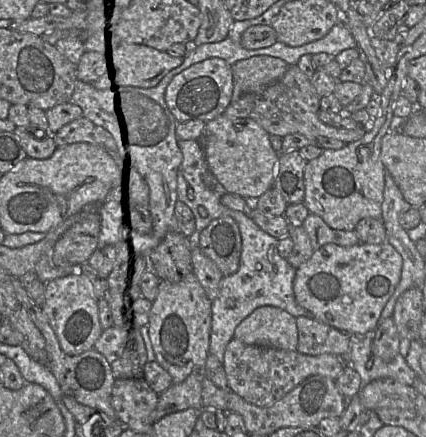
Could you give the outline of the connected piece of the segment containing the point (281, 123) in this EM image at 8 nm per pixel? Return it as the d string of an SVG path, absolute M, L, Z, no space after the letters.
M292 65L279 80L269 85L263 92L244 94L238 100L231 101L223 114L230 118L251 118L270 135L280 137L289 134L302 134L308 139L322 136L338 139L344 143L352 143L364 136L366 133L364 126L357 129L345 129L323 123L318 117L320 98L310 79L297 65Z

